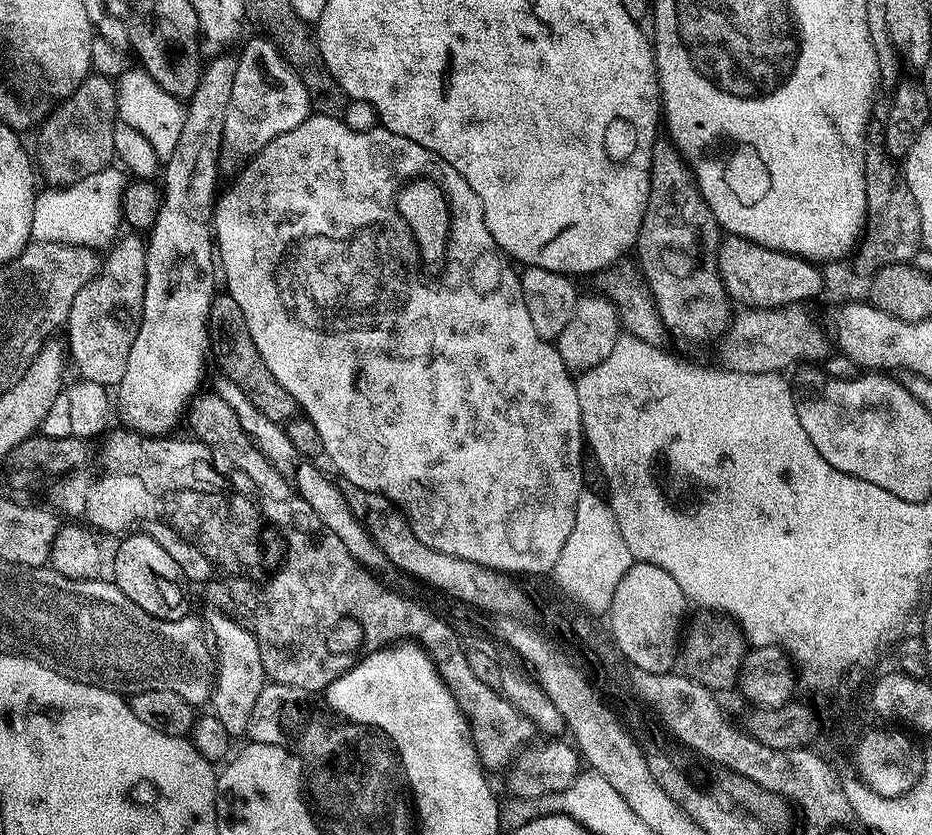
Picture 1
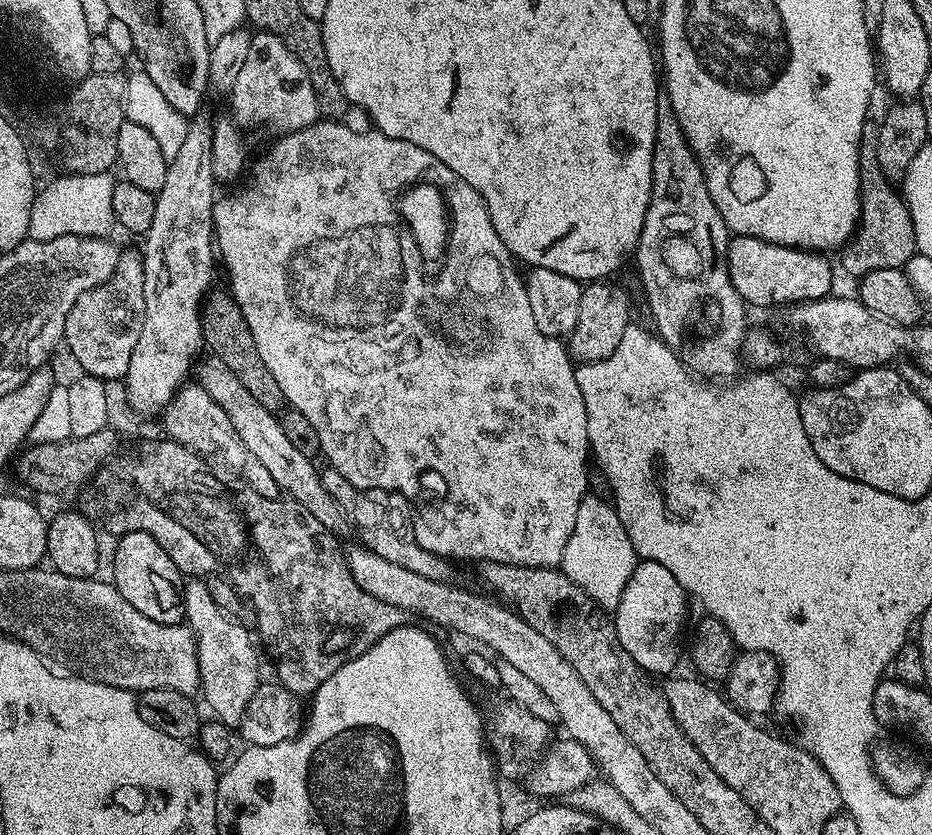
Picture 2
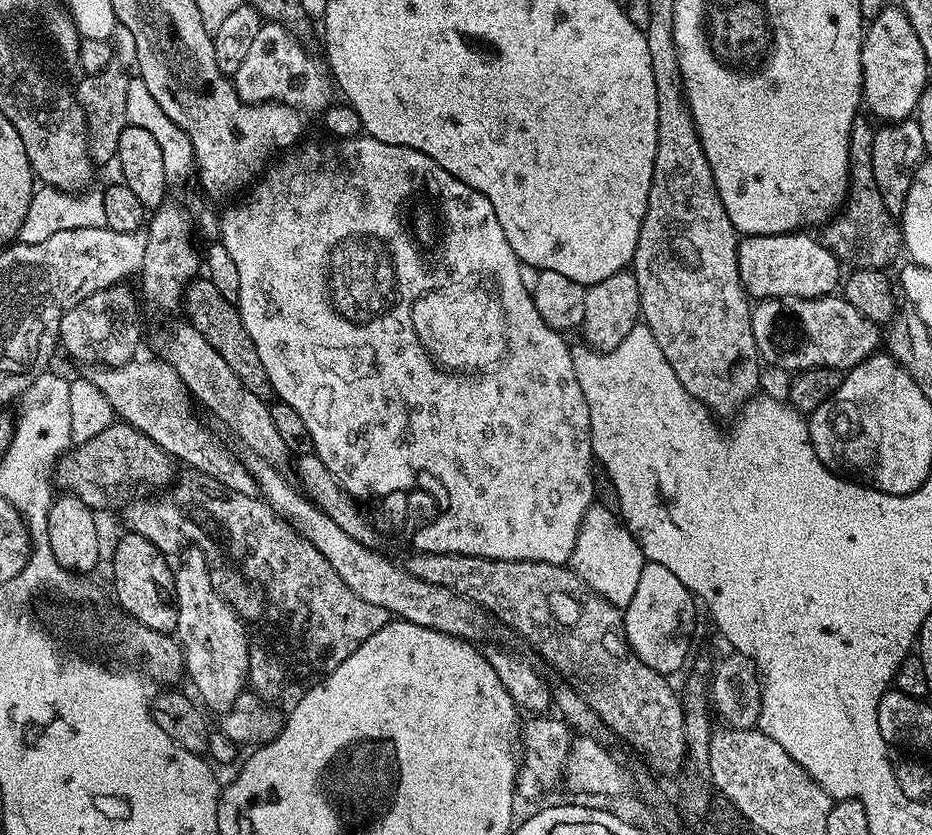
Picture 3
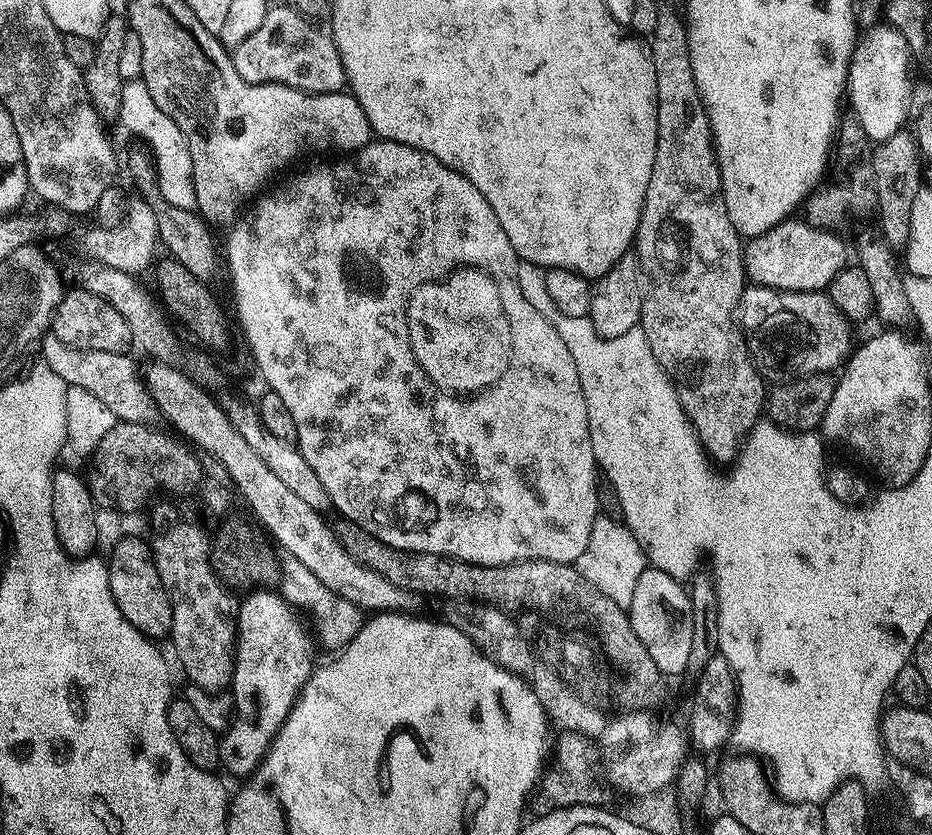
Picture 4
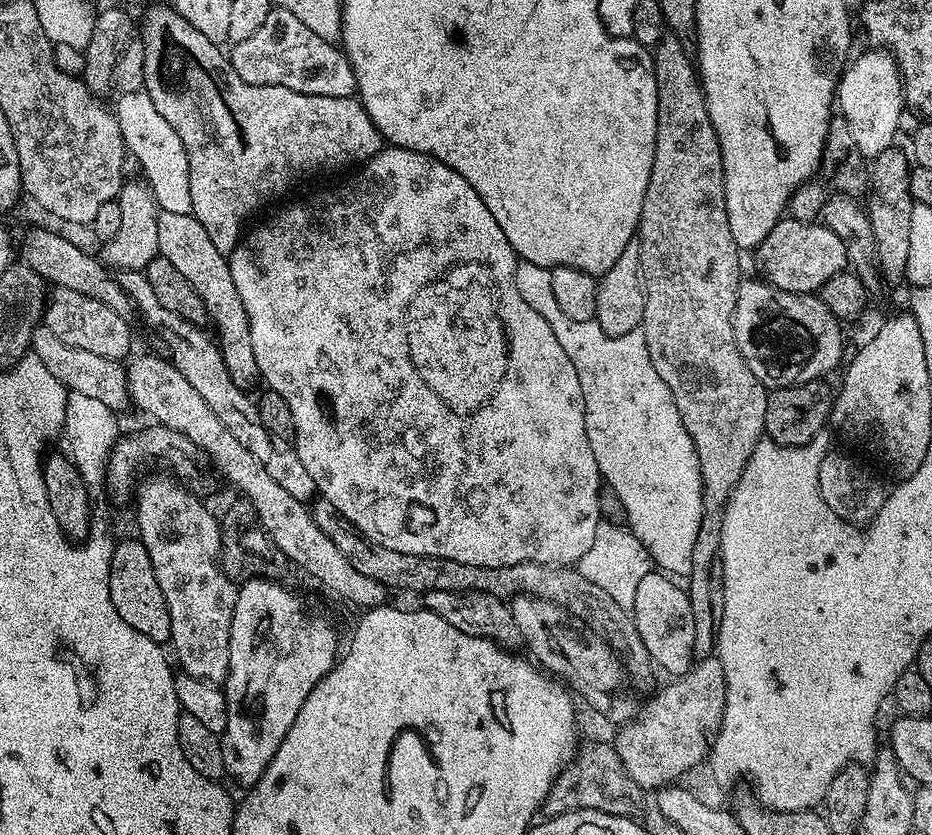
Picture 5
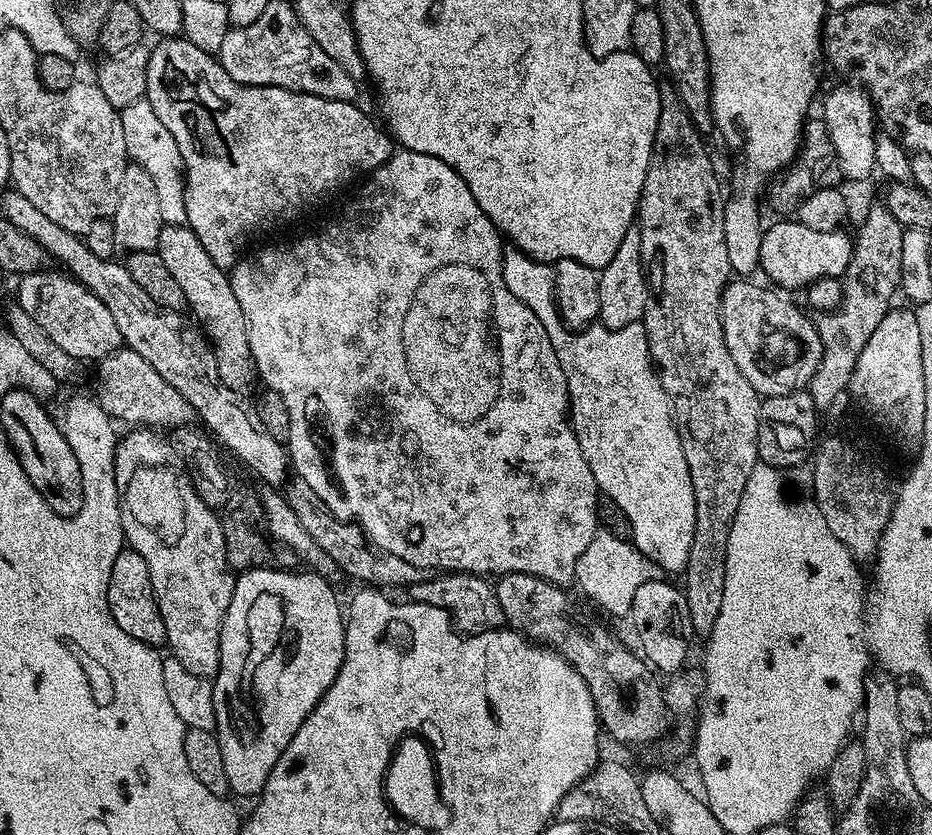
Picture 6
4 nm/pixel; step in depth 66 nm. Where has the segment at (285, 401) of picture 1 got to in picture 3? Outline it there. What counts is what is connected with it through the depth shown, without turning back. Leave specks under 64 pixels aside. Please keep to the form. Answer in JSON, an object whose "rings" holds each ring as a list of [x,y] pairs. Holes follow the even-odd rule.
{"rings":[[[203,278],[192,280],[184,290],[182,312],[188,315],[185,316],[187,323],[192,324],[194,330],[198,330],[198,334],[202,334],[202,338],[206,338],[206,342],[210,342],[210,346],[214,346],[218,354],[222,354],[222,358],[230,365],[230,370],[234,370],[234,374],[242,378],[242,386],[246,386],[250,394],[258,394],[265,398],[273,395],[272,383],[268,380],[266,370],[254,350],[250,334],[246,334],[239,307],[233,301],[231,304],[220,293],[220,288],[214,281]]]}

